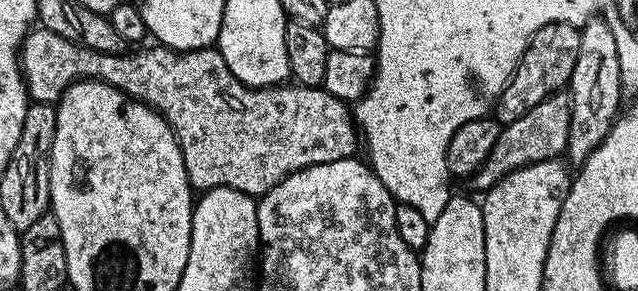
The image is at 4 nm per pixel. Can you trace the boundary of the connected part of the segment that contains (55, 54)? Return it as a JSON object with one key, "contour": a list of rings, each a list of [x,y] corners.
{"contour":[[[41,27],[31,28],[30,32],[27,33],[25,39],[22,41],[22,48],[20,50],[22,77],[26,80],[26,91],[29,100],[34,103],[57,102],[58,98],[76,81],[103,81],[120,91],[124,91],[129,97],[134,97],[137,101],[142,101],[144,104],[149,105],[150,108],[155,109],[172,127],[172,131],[178,140],[180,151],[184,155],[184,167],[188,171],[188,179],[190,180],[191,186],[198,191],[215,189],[216,187],[232,187],[236,191],[244,191],[249,197],[260,199],[272,187],[276,187],[276,183],[280,183],[288,175],[292,175],[296,171],[307,169],[313,165],[319,165],[320,163],[332,163],[345,157],[354,157],[357,154],[358,147],[360,149],[360,130],[354,124],[354,114],[351,106],[347,102],[336,99],[336,95],[332,95],[324,87],[283,83],[277,87],[268,89],[252,89],[249,85],[240,83],[240,79],[236,79],[236,75],[232,75],[232,71],[228,71],[228,63],[224,63],[224,59],[217,48],[193,49],[187,53],[178,53],[175,49],[167,49],[165,47],[153,48],[142,49],[139,53],[129,53],[129,51],[101,53],[100,51],[92,51],[83,45],[72,43],[68,39],[64,39],[64,35],[56,35],[52,31]]]}

